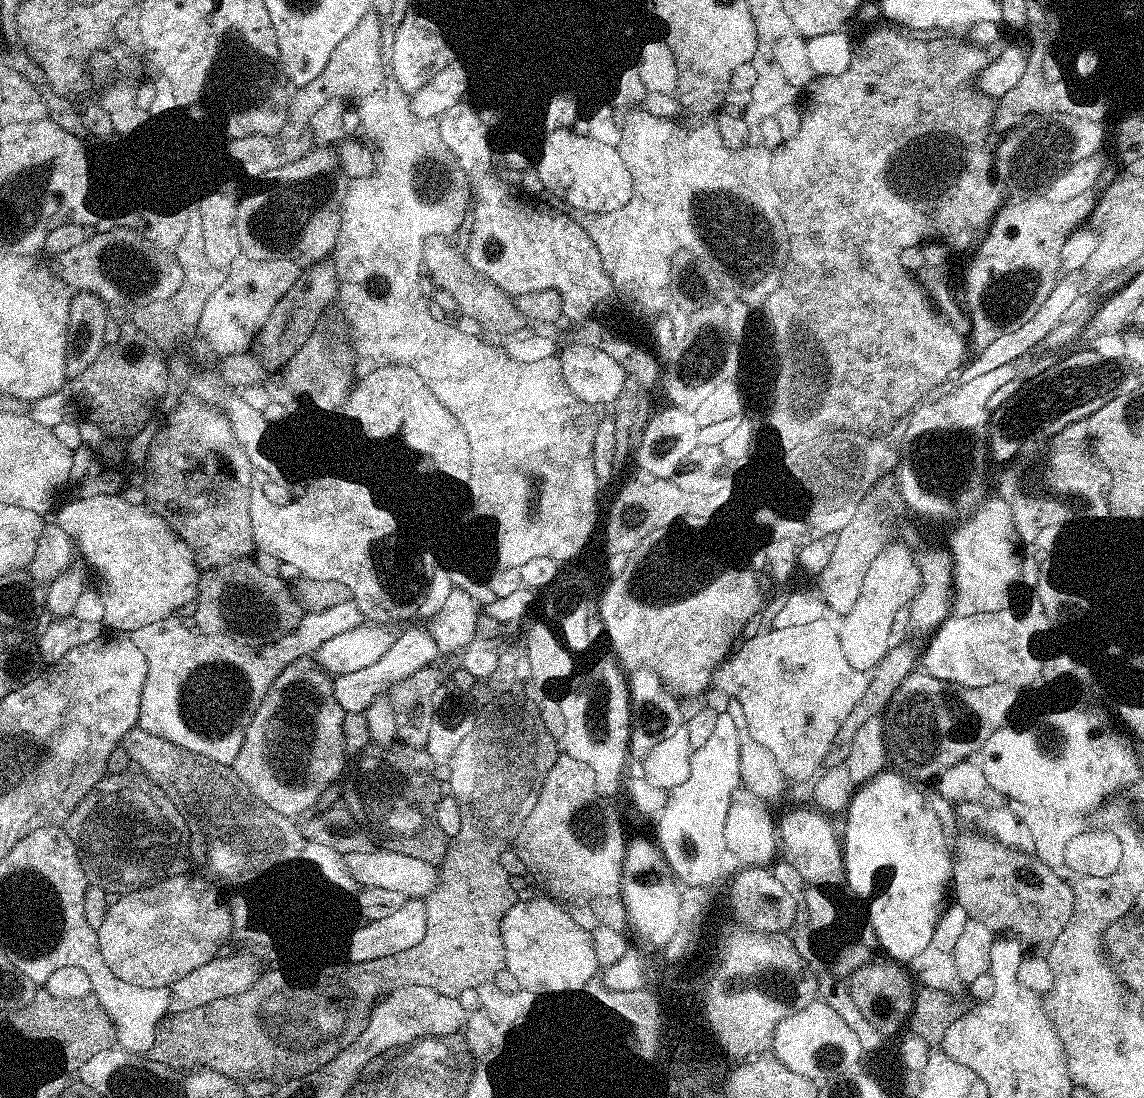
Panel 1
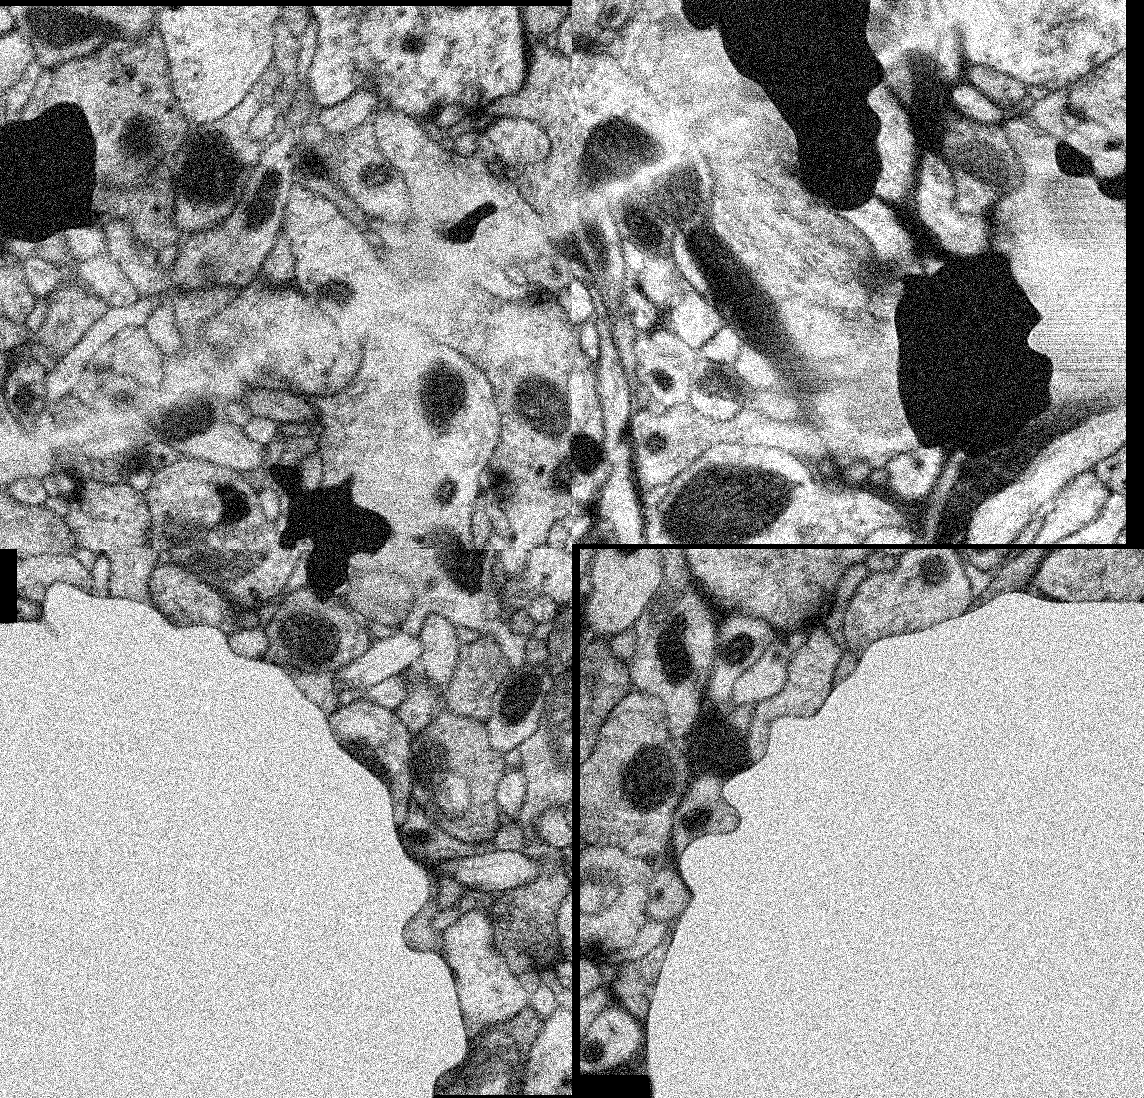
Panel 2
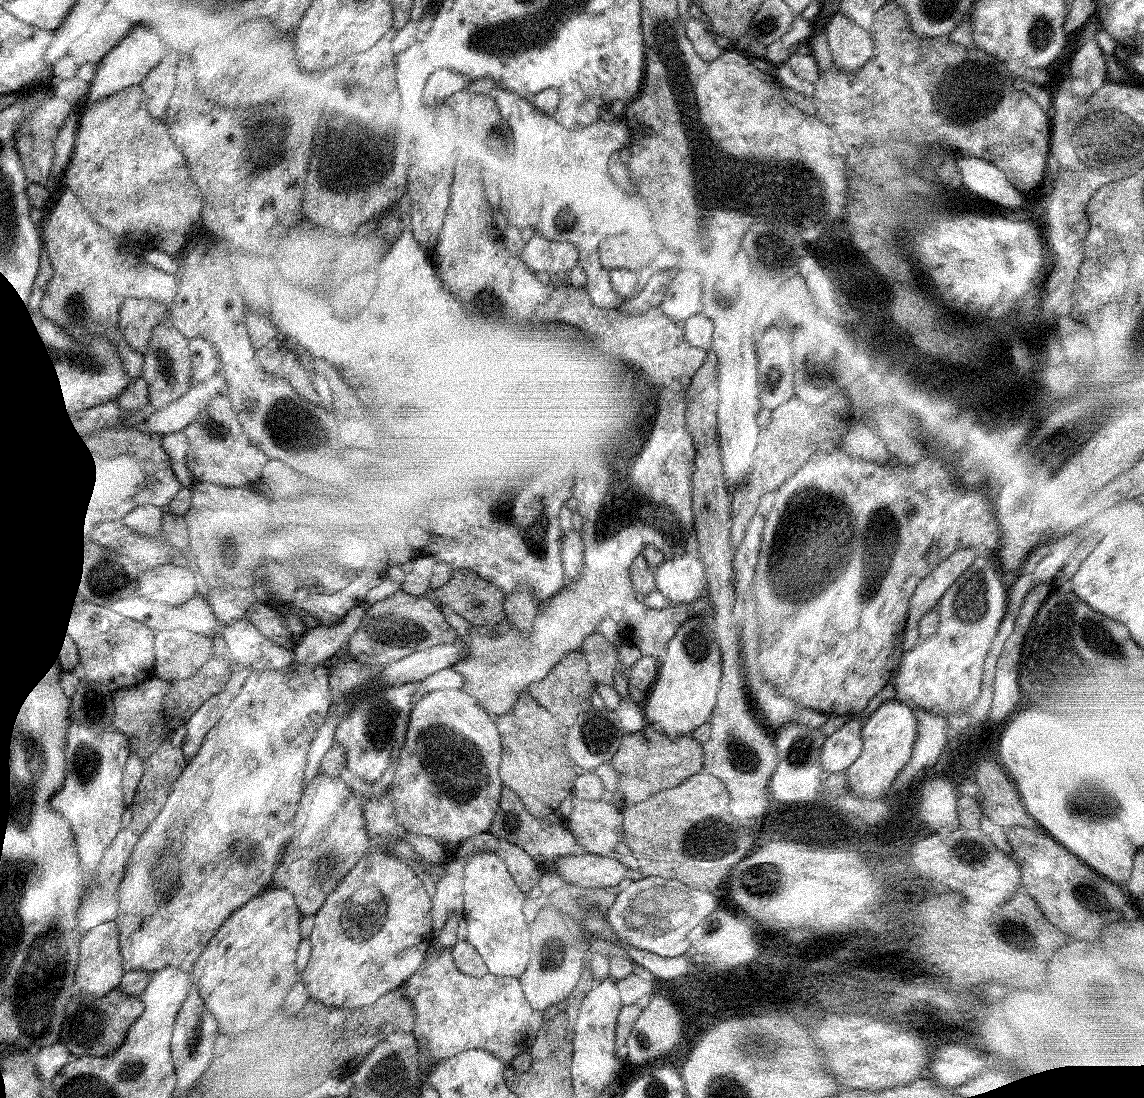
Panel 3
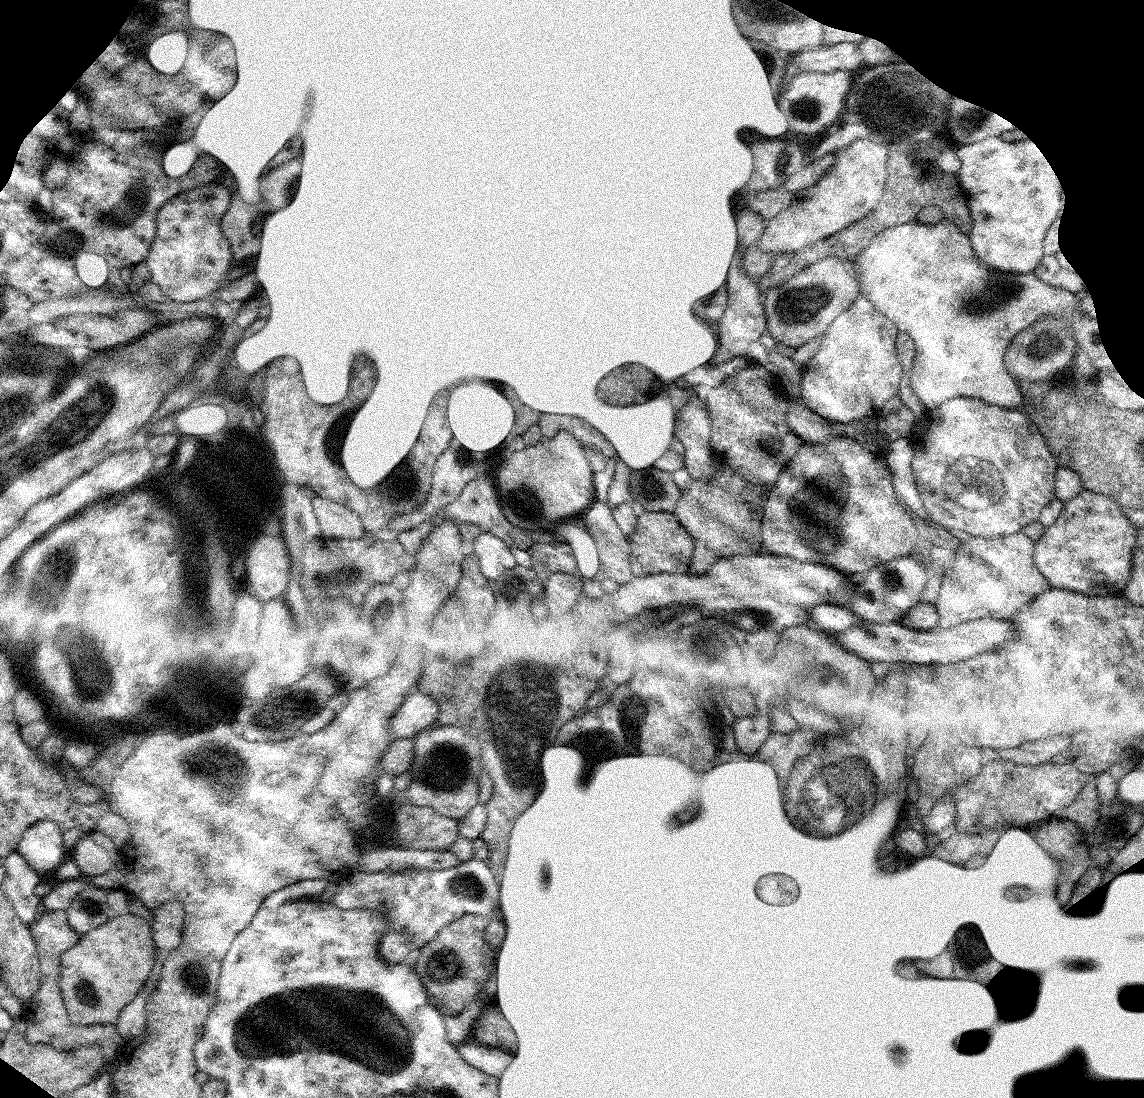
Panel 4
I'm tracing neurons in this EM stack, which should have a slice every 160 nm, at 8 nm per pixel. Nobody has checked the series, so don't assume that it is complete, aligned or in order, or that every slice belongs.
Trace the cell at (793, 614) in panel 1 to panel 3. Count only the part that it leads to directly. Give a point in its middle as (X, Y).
(933, 588)

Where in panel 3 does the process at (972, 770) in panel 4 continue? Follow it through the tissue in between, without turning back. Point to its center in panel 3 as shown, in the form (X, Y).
(271, 623)

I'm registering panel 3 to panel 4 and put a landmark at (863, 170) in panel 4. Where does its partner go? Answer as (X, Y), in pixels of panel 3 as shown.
(585, 1062)

